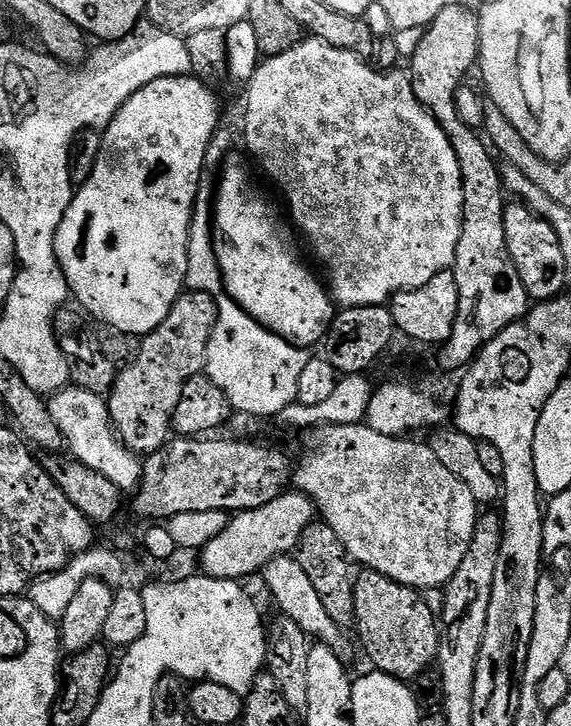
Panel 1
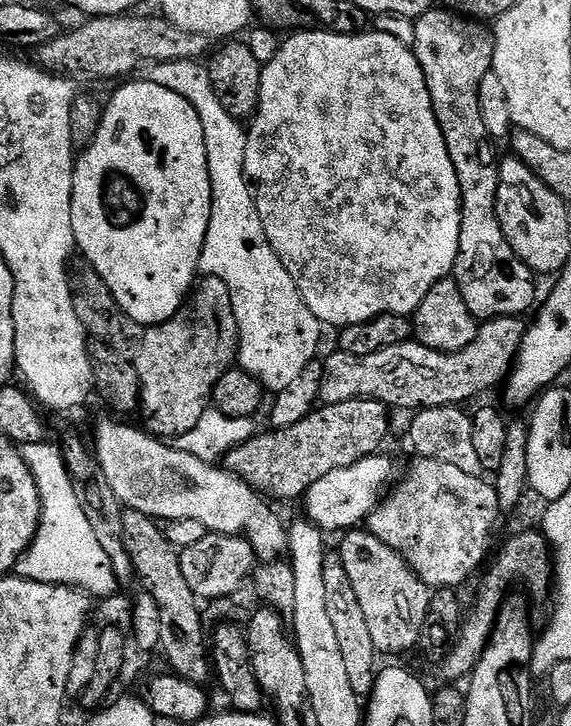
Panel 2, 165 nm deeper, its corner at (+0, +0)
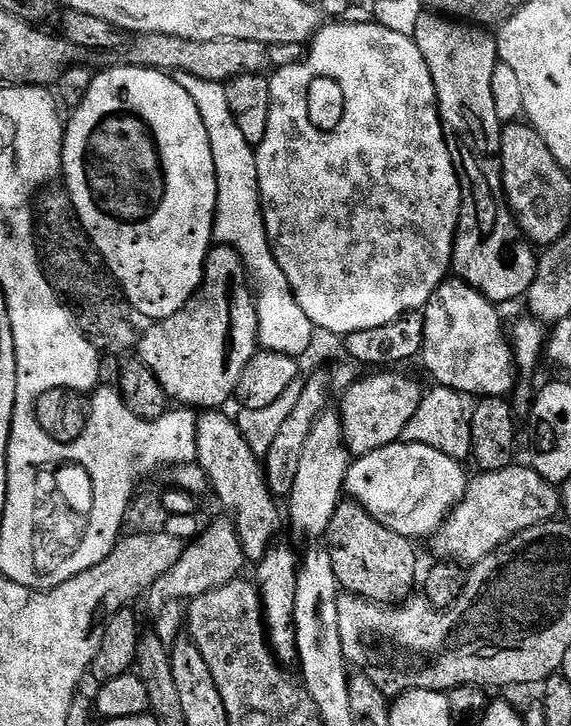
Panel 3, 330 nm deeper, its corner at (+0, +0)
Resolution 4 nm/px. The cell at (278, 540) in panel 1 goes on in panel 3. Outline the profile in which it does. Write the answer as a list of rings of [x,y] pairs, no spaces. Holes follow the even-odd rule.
[[[397,442],[353,459],[344,487],[347,495],[382,522],[382,526],[409,538],[428,538],[444,525],[449,512],[464,497],[470,479],[464,467],[461,461],[442,454],[442,450]]]

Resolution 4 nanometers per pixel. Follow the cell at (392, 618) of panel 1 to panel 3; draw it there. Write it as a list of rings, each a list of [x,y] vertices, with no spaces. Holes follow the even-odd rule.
[[[351,498],[336,507],[326,533],[330,562],[341,589],[377,602],[400,602],[413,595],[418,576],[416,580],[416,552],[412,544],[409,537],[382,526]]]

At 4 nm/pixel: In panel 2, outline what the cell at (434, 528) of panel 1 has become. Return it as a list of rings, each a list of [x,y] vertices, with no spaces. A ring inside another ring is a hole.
[[[437,460],[413,461],[412,477],[381,499],[366,521],[367,531],[394,549],[429,589],[459,589],[485,563],[492,531],[502,520],[498,494],[483,475],[466,474]]]

